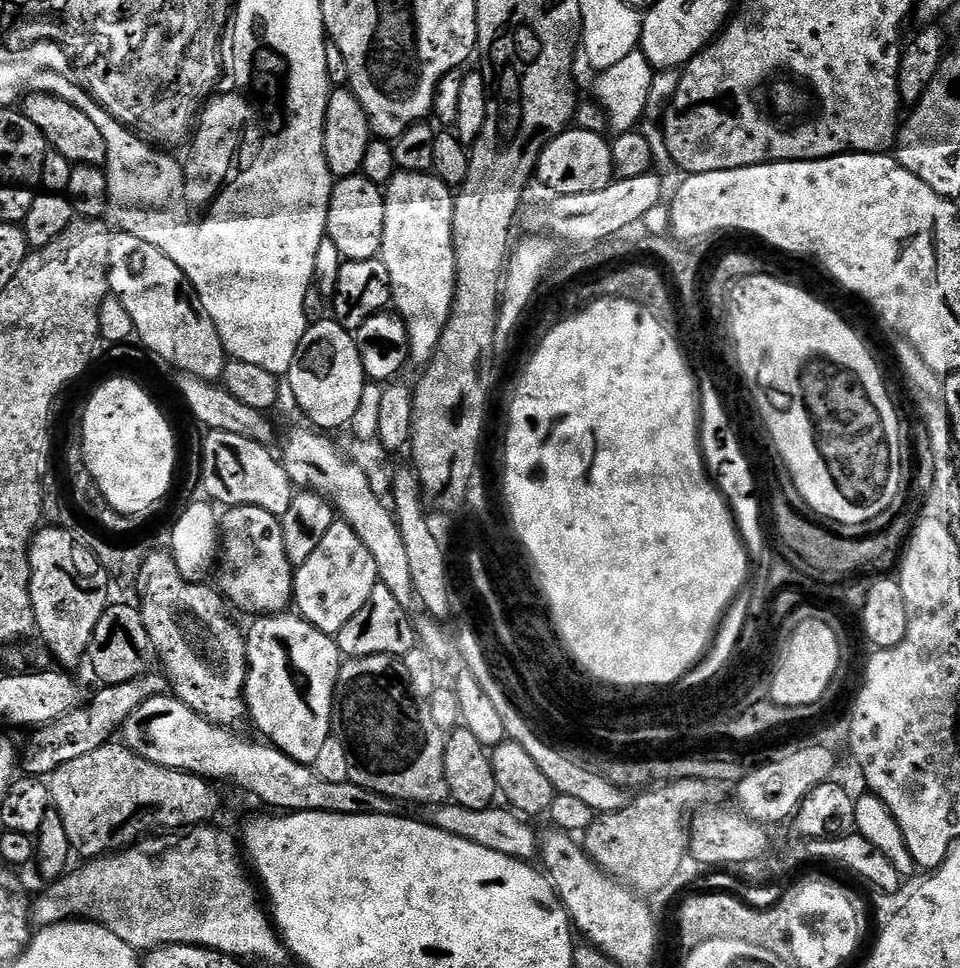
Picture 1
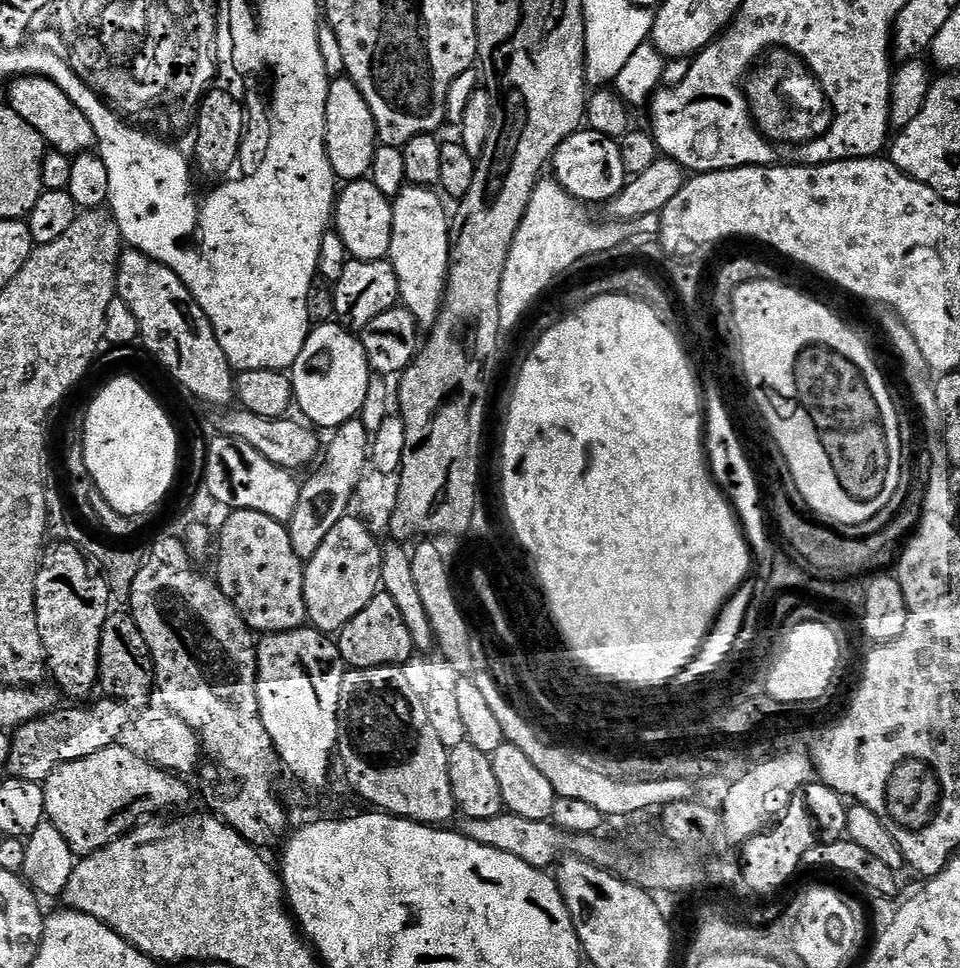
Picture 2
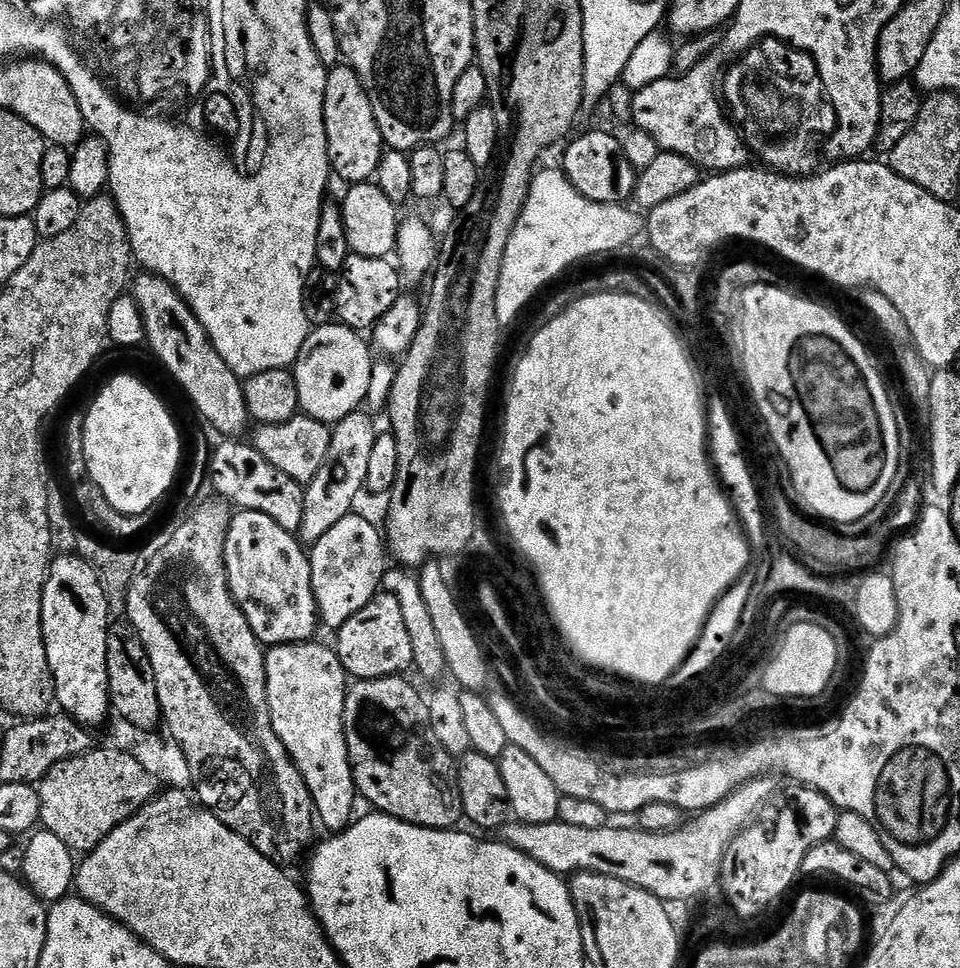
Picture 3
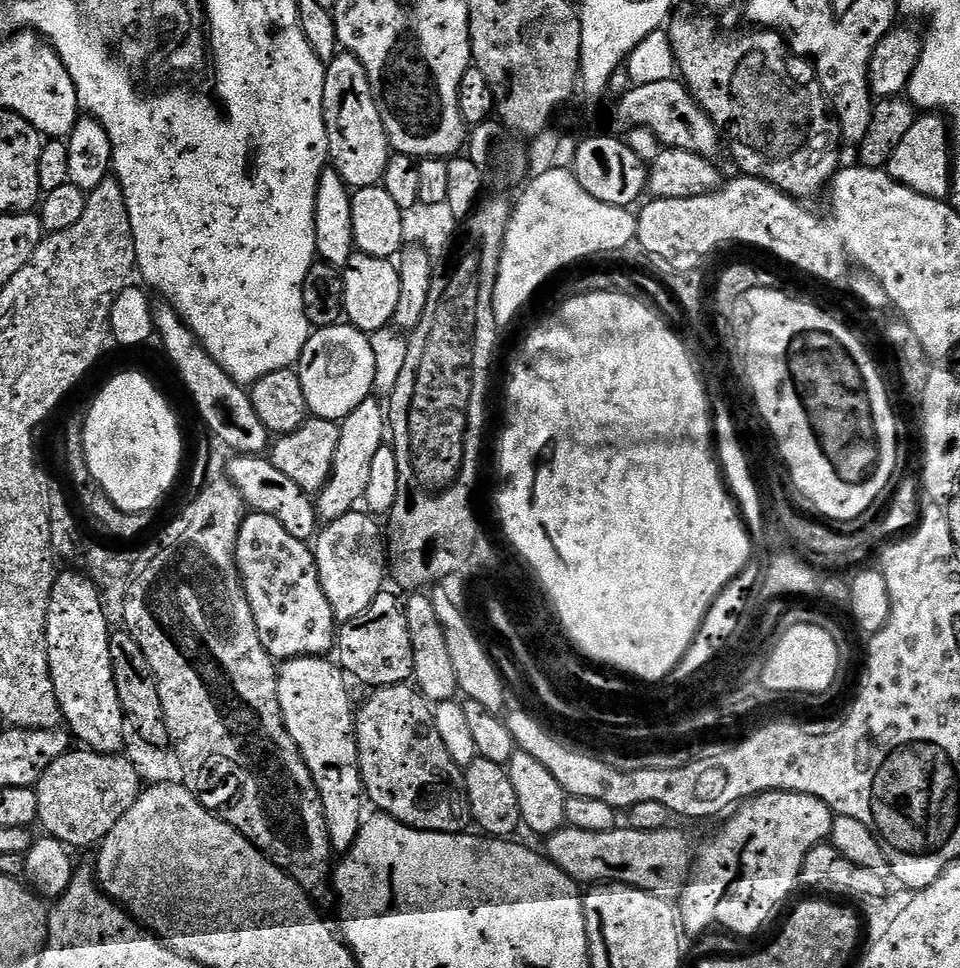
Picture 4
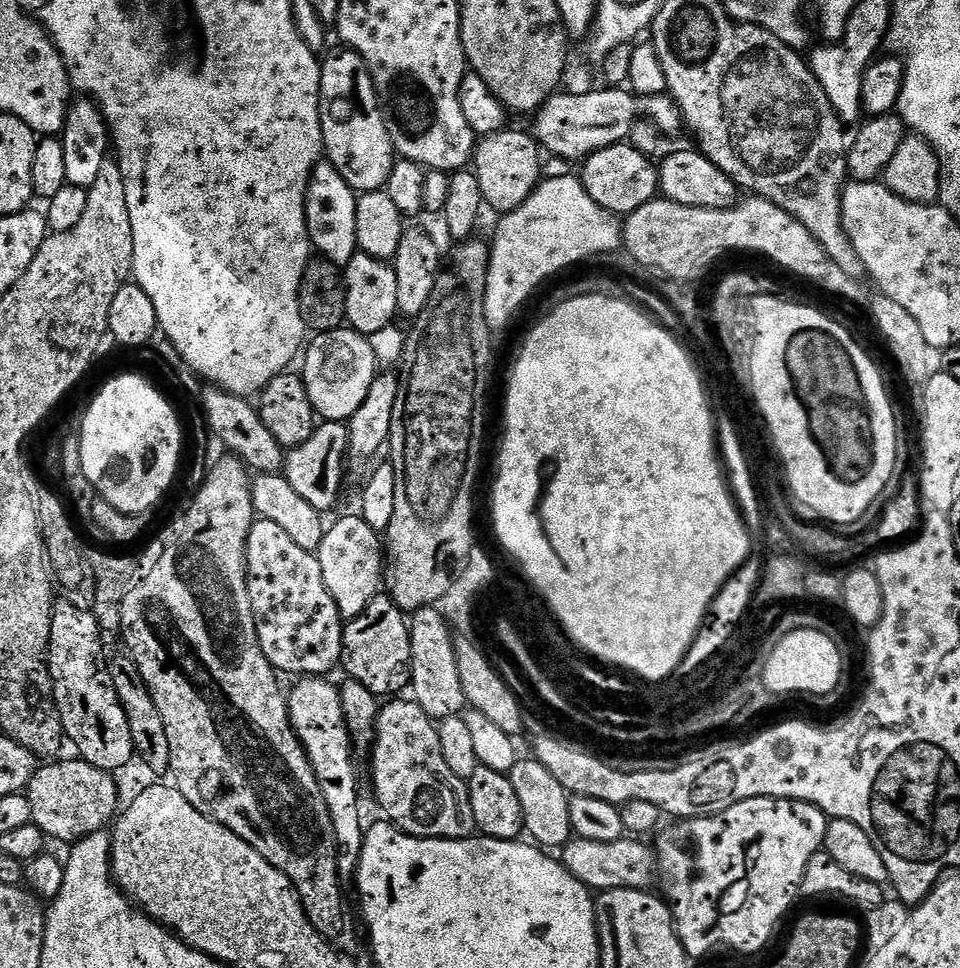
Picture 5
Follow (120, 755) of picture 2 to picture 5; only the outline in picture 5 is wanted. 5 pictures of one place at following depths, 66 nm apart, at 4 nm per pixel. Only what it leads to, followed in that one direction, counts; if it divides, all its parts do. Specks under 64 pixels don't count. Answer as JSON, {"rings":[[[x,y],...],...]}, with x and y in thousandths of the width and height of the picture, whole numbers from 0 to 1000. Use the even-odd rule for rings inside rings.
{"rings":[[[84,783],[76,784],[43,790],[27,815],[33,850],[40,852],[51,867],[69,872],[105,858],[108,851],[116,850],[125,833],[120,803]]]}

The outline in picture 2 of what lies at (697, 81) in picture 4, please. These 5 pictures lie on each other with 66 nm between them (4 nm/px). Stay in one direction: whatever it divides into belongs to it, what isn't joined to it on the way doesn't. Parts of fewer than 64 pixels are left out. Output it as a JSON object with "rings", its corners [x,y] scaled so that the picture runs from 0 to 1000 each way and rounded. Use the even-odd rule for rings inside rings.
{"rings":[[[808,52],[780,73],[773,88],[783,127],[797,145],[809,151],[828,151],[852,145],[867,129],[867,108],[853,85],[845,76],[833,79],[832,70],[835,66],[827,55]]]}

